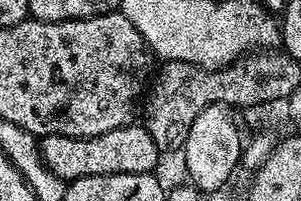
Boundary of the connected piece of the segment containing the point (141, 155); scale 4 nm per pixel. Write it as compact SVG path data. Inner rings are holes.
M130 123L115 131L107 131L94 137L68 137L67 135L47 135L40 138L43 163L59 179L71 182L87 175L115 175L116 173L153 173L157 160L163 157L155 147L155 139L145 130L144 124Z

